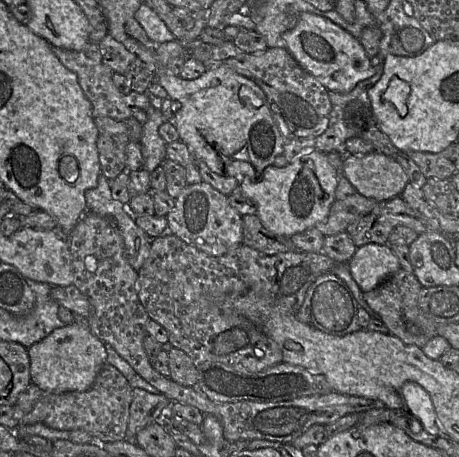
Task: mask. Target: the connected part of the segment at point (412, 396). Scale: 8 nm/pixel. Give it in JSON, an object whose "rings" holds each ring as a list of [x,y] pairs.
{"rings":[[[409,381],[401,388],[405,412],[416,418],[422,429],[429,433],[439,430],[433,402],[428,392],[418,383]]]}

